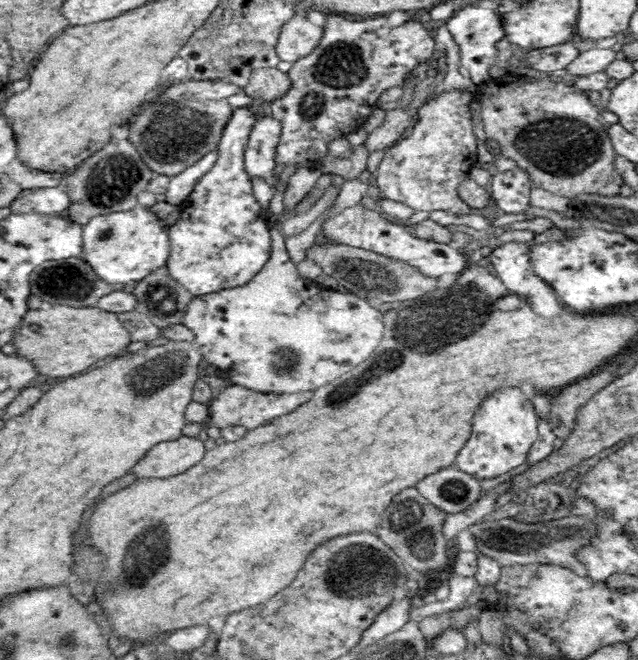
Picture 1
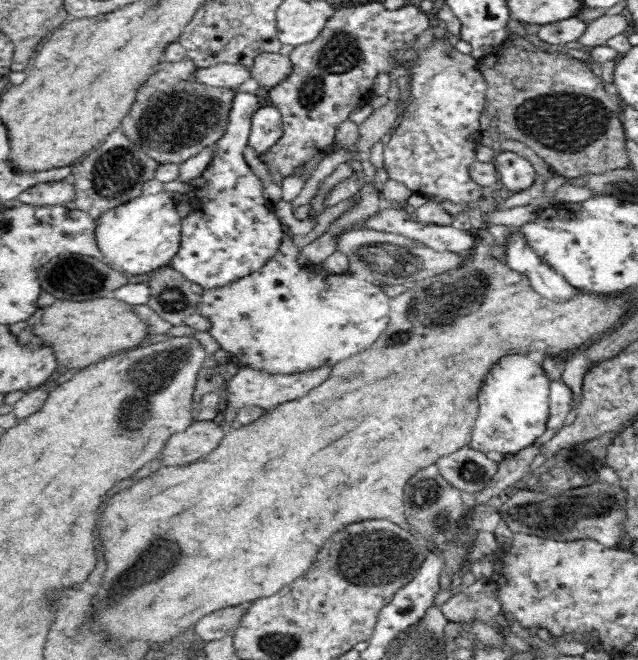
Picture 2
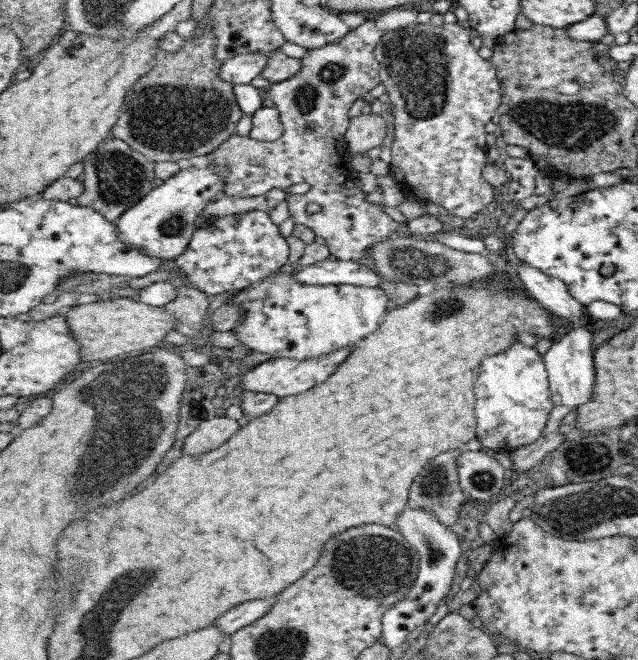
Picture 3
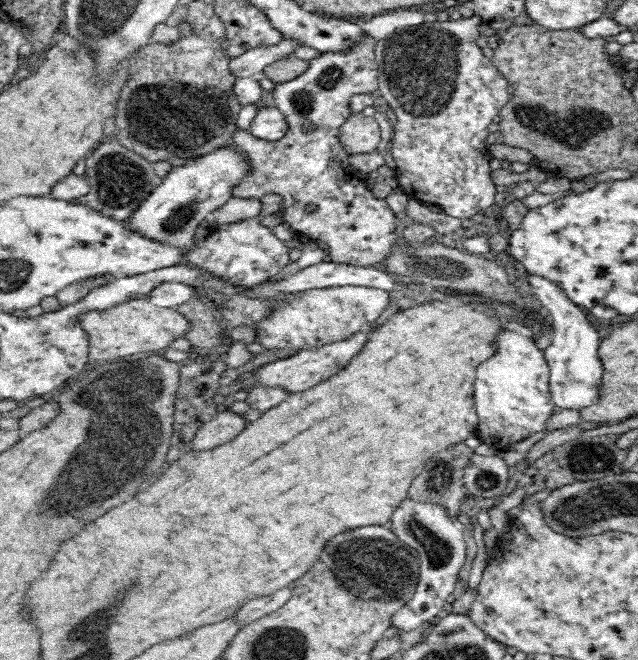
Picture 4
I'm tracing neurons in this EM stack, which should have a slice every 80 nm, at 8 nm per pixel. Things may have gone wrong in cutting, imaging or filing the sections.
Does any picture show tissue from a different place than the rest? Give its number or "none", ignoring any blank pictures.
none

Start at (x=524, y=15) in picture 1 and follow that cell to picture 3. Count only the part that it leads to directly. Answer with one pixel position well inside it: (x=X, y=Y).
(x=557, y=0)

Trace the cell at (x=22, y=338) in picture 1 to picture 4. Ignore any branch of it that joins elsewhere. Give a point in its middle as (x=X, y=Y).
(x=136, y=327)

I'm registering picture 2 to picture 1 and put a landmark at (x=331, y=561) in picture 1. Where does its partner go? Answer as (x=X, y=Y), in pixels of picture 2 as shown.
(x=348, y=544)

